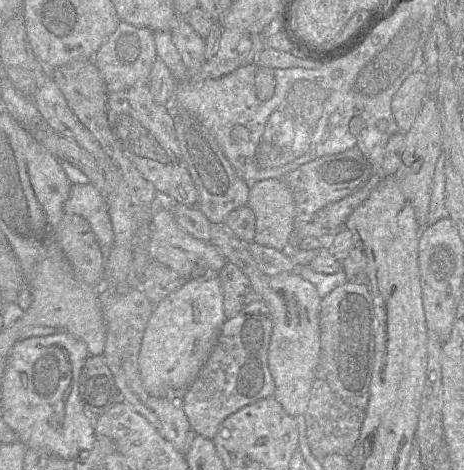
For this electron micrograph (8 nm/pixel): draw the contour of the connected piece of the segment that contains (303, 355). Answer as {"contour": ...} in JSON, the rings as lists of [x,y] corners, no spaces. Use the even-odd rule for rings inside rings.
{"contour":[[[224,223],[211,225],[211,244],[213,244],[233,265],[239,267],[249,279],[256,298],[261,299],[269,308],[272,318],[272,335],[268,348],[268,367],[275,383],[273,397],[284,411],[293,417],[303,416],[307,410],[311,388],[315,379],[320,355],[320,304],[322,298],[316,287],[304,279],[298,271],[267,275],[260,270],[247,249],[247,244],[239,240]]]}

